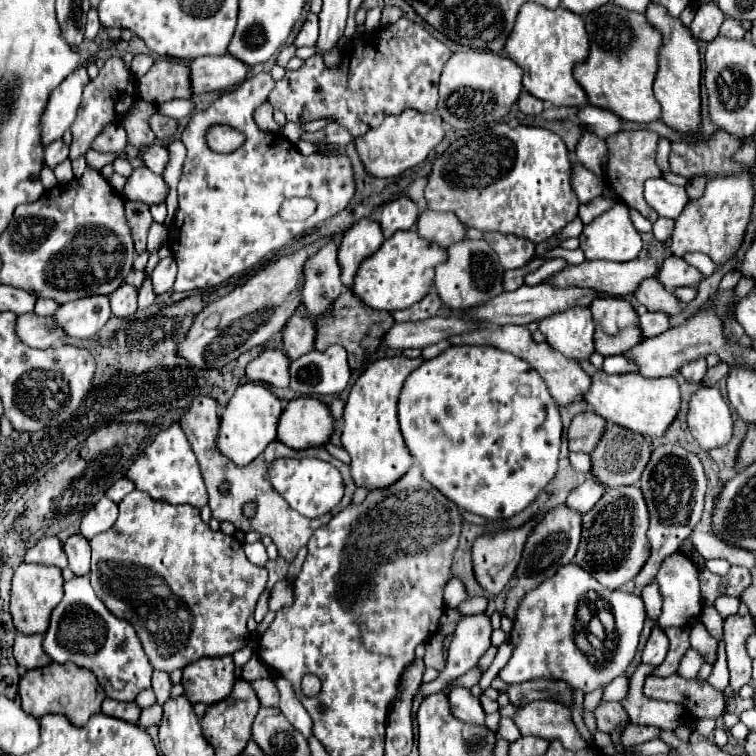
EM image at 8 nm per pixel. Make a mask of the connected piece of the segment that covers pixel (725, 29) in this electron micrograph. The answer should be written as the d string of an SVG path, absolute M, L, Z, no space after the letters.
M726 18L726 20L722 22L722 26L720 26L720 34L726 36L726 38L738 40L738 38L744 36L744 32L746 32L746 30L742 28L742 24L740 24L738 20L734 20L734 18Z

